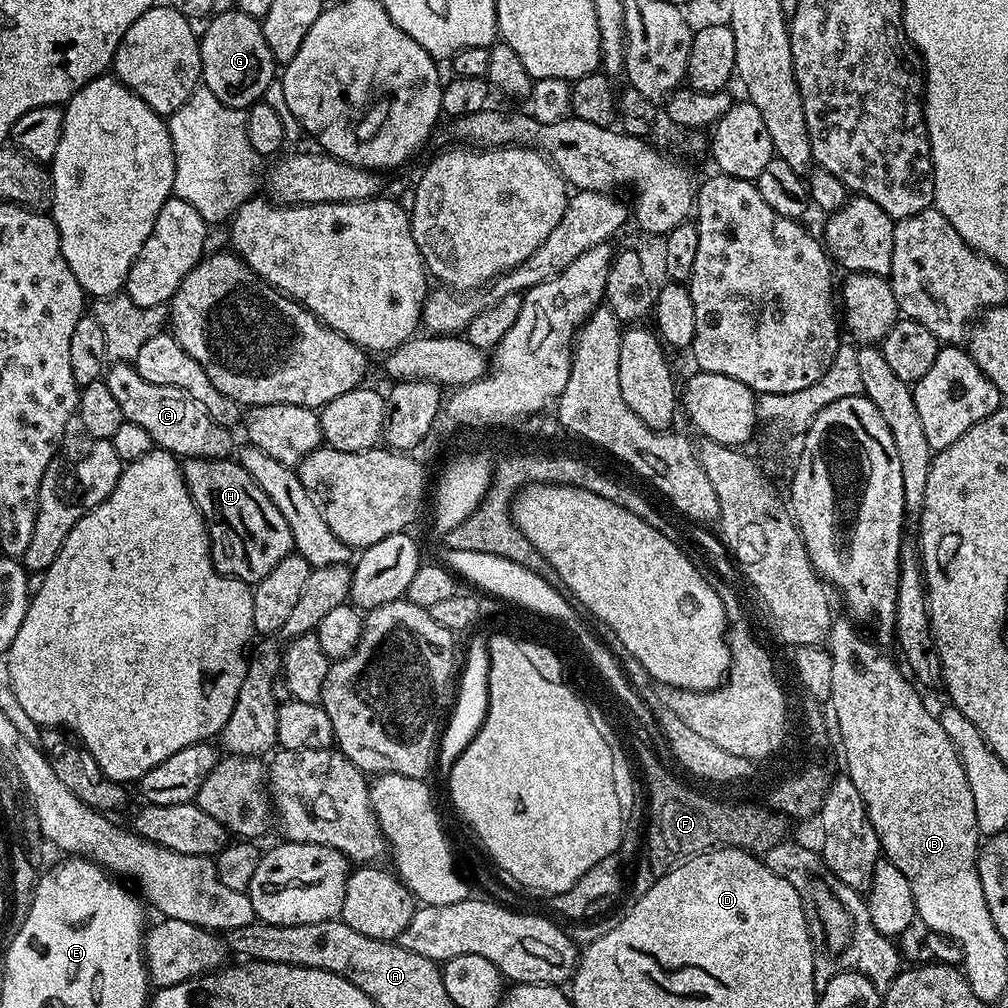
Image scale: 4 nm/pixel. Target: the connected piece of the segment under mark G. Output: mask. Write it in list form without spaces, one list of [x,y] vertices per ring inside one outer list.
[[[229,10],[216,12],[208,22],[208,29],[199,37],[203,87],[209,88],[214,98],[218,98],[226,106],[247,110],[263,97],[260,95],[271,84],[273,87],[278,72],[277,61],[270,54],[270,46],[266,46],[261,21],[250,18],[250,14]]]

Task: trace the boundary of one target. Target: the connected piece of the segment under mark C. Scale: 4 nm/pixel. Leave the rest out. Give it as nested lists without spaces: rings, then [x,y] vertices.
[[[116,362],[107,369],[103,377],[104,384],[110,386],[110,394],[118,401],[124,419],[142,426],[146,434],[150,434],[153,445],[165,448],[177,458],[189,460],[223,460],[231,457],[233,429],[218,426],[190,394],[178,390],[174,386],[158,386],[154,382],[146,382],[142,374],[128,362]]]

